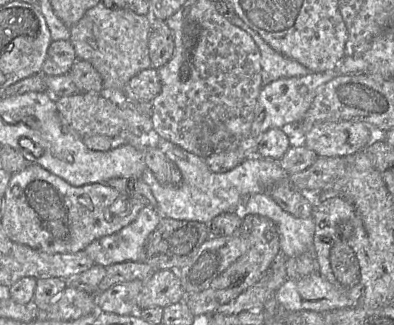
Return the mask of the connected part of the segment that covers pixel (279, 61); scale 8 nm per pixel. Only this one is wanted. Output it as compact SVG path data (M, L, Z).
M232 16L228 20L231 24L250 35L258 46L261 54L263 87L280 78L301 77L313 73L299 62L276 52L258 33L251 29L243 20L239 20L237 16Z

